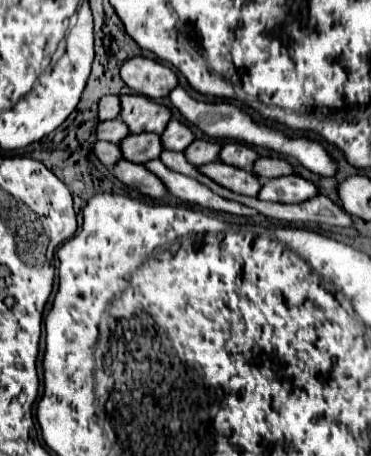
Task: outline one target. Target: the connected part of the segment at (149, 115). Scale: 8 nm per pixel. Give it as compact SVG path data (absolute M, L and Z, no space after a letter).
M121 95L119 119L129 127L131 133L159 133L171 119L171 111L141 95Z

